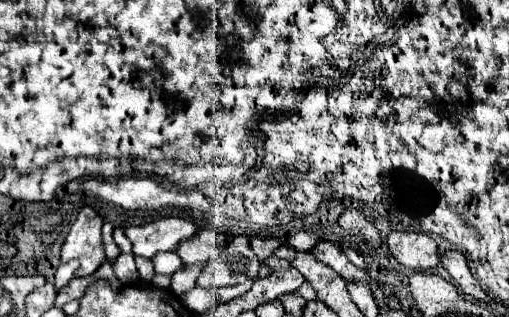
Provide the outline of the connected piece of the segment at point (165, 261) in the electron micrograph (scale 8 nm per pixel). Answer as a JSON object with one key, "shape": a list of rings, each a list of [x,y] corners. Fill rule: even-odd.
{"shape":[[[167,252],[167,254],[157,254],[153,258],[153,266],[157,274],[163,276],[173,276],[177,270],[183,268],[183,260],[175,254],[175,252]]]}

